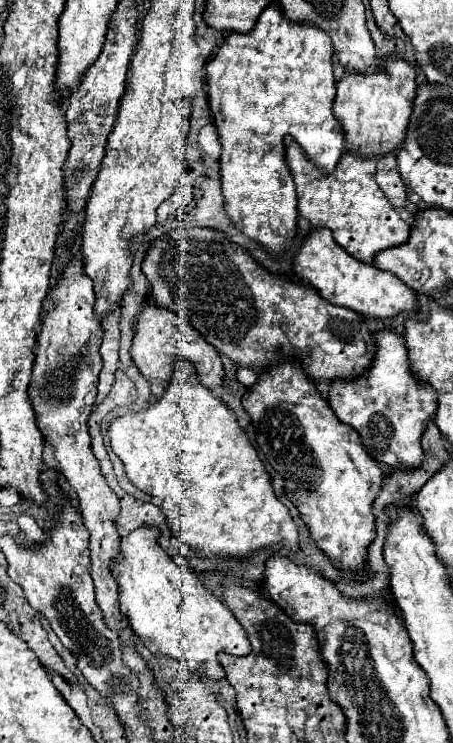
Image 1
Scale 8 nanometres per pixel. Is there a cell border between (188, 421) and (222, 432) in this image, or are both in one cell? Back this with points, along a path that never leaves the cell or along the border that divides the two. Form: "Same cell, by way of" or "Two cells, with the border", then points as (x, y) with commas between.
Same cell, by way of (201, 435)

